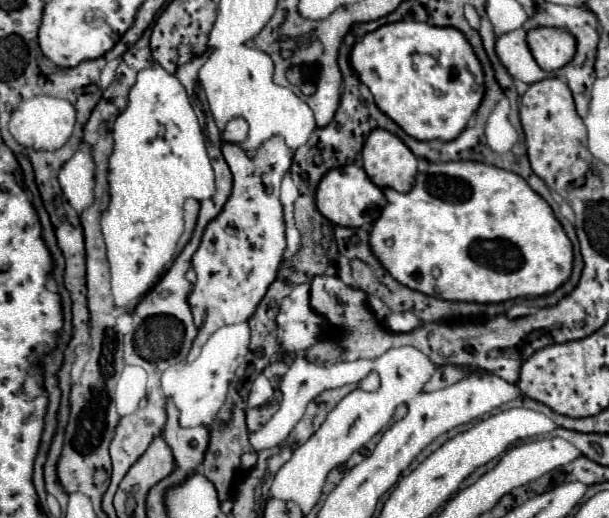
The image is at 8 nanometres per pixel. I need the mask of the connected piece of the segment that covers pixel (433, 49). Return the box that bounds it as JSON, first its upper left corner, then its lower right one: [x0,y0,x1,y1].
[351,21,483,141]

